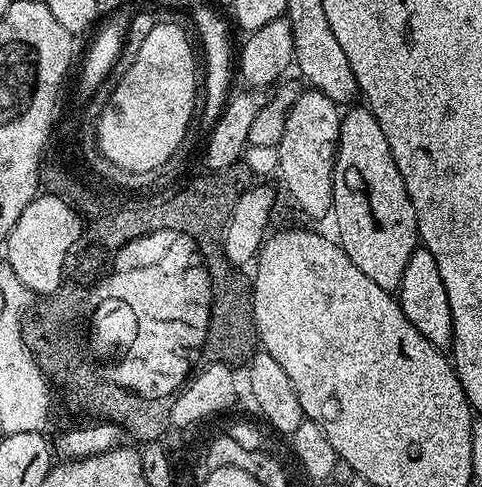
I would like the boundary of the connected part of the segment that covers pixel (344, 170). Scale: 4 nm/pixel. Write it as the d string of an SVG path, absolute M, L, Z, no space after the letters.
M349 106L341 117L341 129L337 139L337 156L333 160L333 206L332 219L337 219L335 239L341 245L347 258L371 278L383 290L396 293L403 282L403 270L407 270L407 258L419 247L417 234L417 215L415 206L407 194L403 174L395 166L391 146L387 146L387 137L368 106Z

